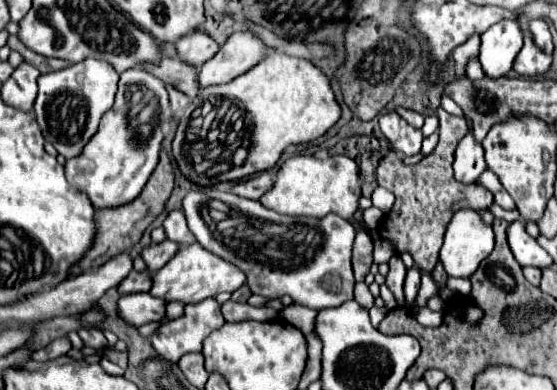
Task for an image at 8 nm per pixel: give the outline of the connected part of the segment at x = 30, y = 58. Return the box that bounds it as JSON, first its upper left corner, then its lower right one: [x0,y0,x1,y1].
[17,46,69,74]

